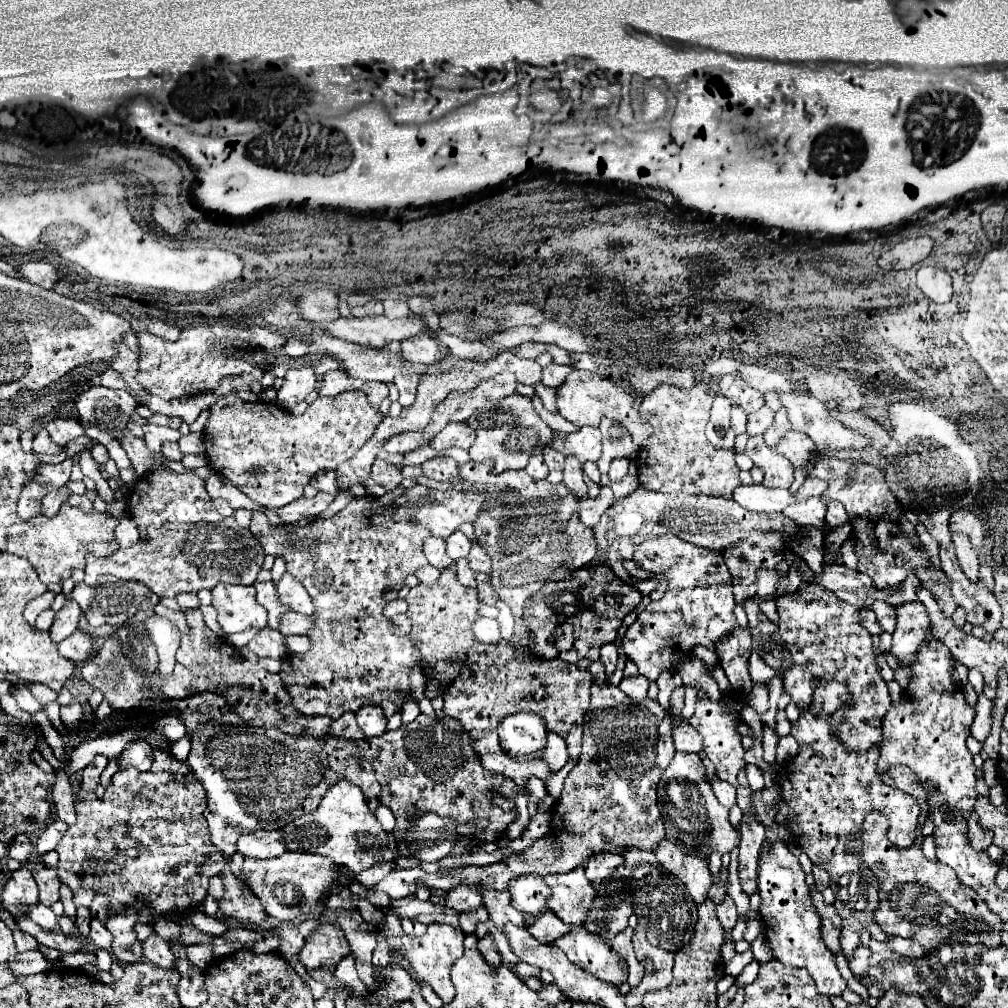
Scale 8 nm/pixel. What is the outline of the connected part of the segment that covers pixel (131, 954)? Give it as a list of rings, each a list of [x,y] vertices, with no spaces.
[[[114,930],[114,942],[112,942],[112,954],[120,964],[132,964],[142,958],[142,942],[136,938],[136,932],[122,932]]]

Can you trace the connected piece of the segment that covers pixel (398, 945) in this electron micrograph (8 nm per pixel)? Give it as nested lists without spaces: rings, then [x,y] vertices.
[[[430,924],[428,932],[422,936],[398,936],[398,938],[388,938],[388,948],[392,952],[402,952],[402,958],[408,960],[408,964],[414,970],[416,980],[426,982],[442,1000],[444,1004],[454,1000],[454,984],[450,980],[450,968],[452,964],[464,954],[464,932],[456,932],[448,924]]]

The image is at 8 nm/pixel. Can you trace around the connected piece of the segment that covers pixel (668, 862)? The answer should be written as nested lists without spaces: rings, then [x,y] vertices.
[[[668,840],[658,844],[656,856],[660,866],[664,866],[670,874],[674,874],[686,884],[696,904],[702,904],[706,900],[708,890],[712,886],[712,874],[708,870],[706,860],[684,854],[674,842],[668,842]]]

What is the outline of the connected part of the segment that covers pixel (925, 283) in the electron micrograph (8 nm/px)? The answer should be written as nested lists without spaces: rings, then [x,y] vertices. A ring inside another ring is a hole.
[[[922,266],[918,270],[918,288],[934,302],[950,302],[952,298],[952,278],[946,270]]]

